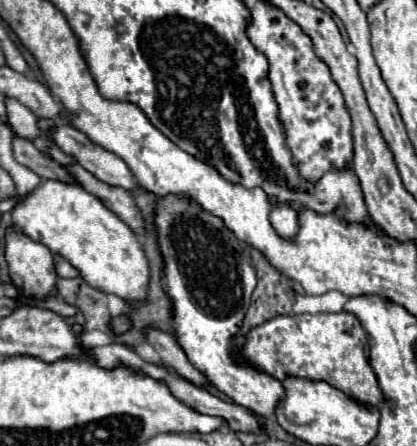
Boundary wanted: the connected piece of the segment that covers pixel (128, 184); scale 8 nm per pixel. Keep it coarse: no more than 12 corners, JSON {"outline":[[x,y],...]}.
{"outline":[[71,124],[51,138],[85,170],[125,190],[137,182],[127,164]]}

